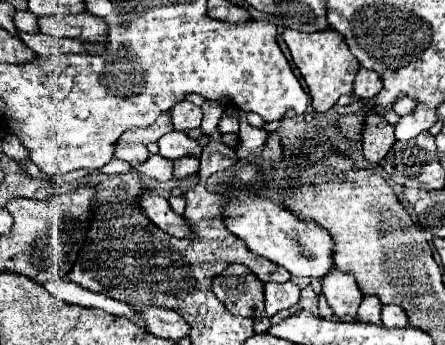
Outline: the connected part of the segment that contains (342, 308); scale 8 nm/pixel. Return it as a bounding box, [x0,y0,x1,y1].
[322,267,362,317]

